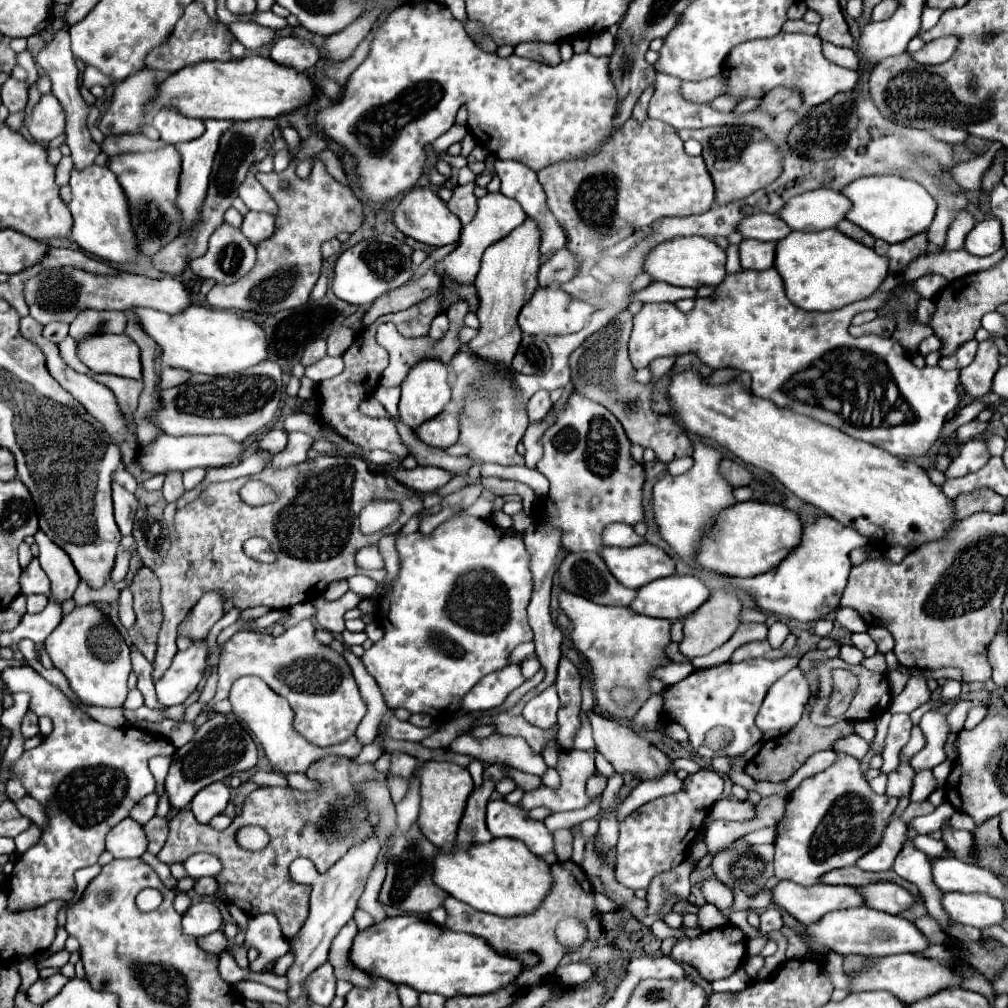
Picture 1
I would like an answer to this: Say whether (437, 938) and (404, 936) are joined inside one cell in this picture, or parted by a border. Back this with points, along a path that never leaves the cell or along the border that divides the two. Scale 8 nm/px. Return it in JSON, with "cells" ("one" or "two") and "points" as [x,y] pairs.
{"cells":"one","points":[[424,931]]}

